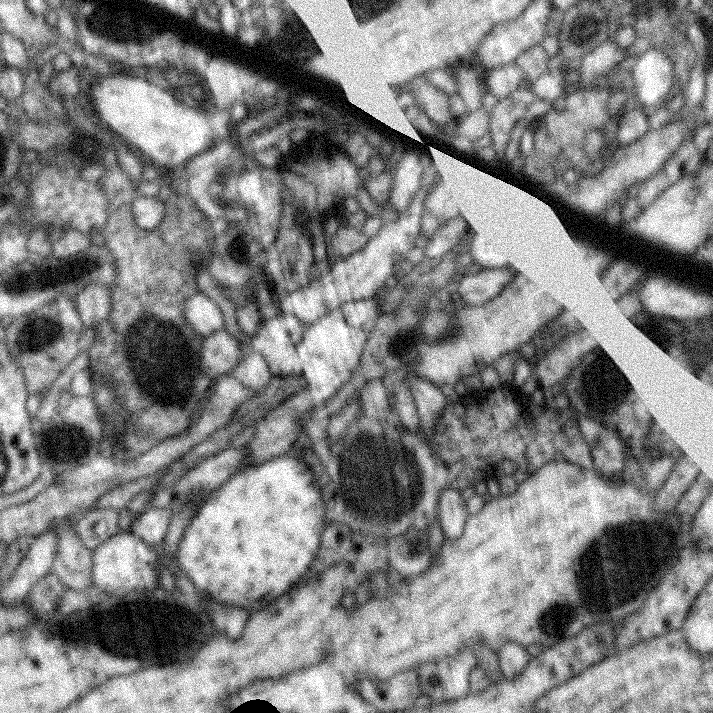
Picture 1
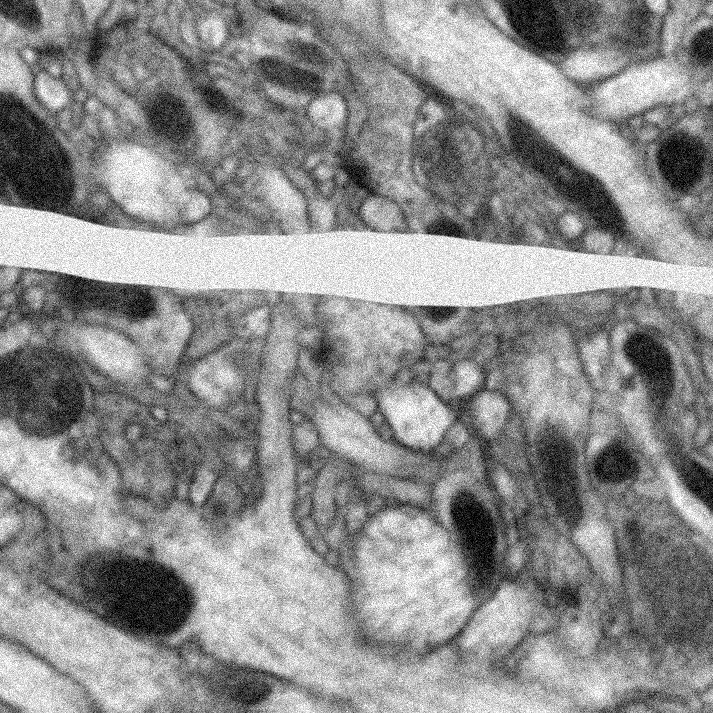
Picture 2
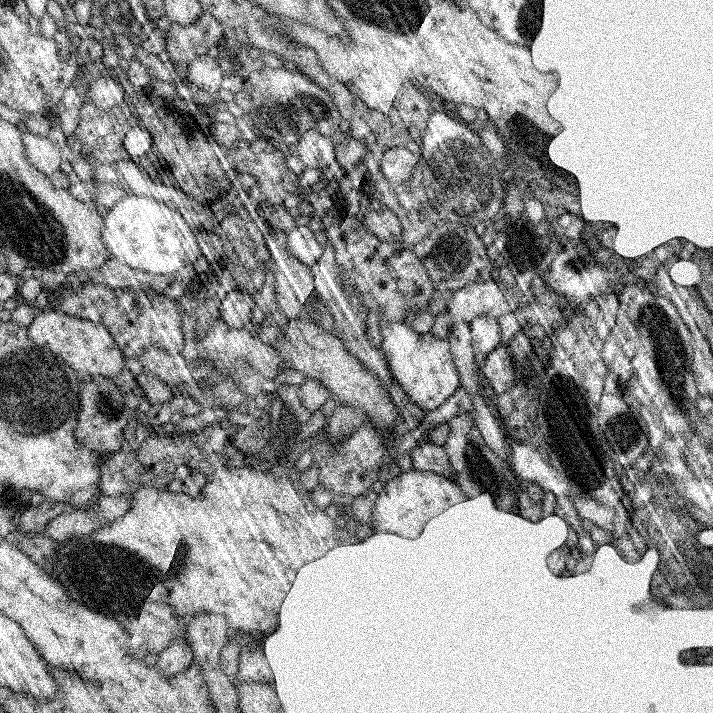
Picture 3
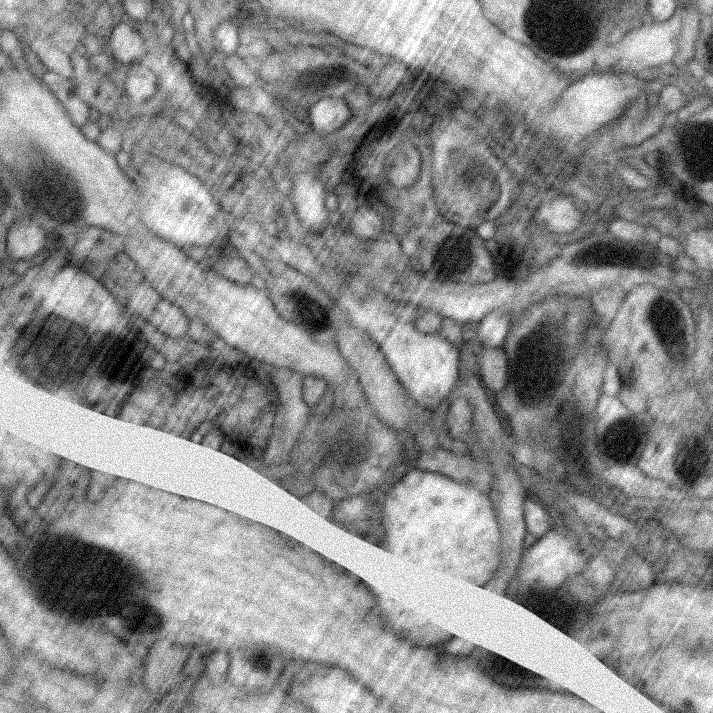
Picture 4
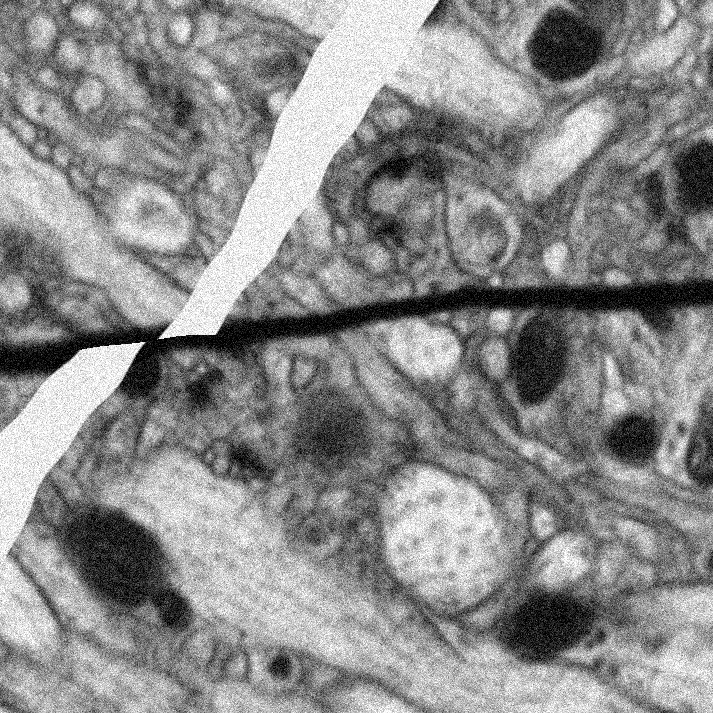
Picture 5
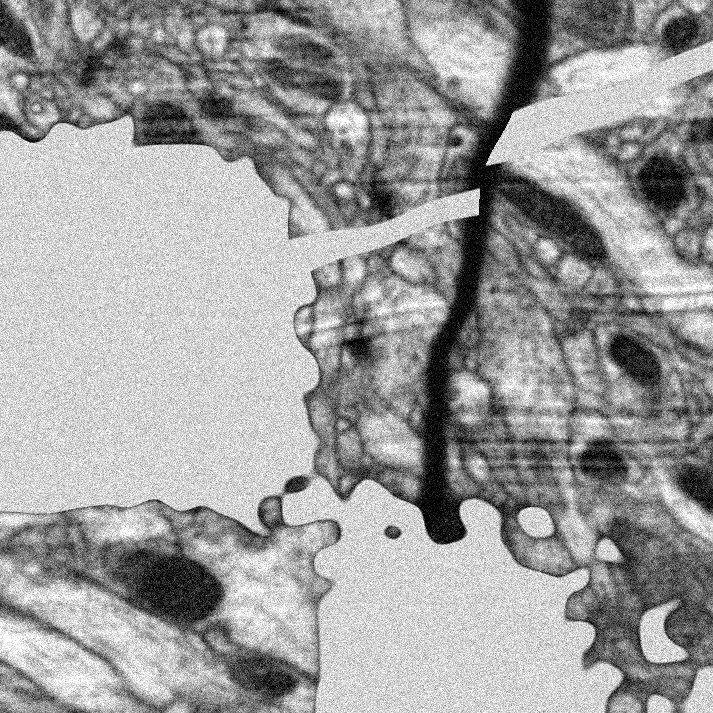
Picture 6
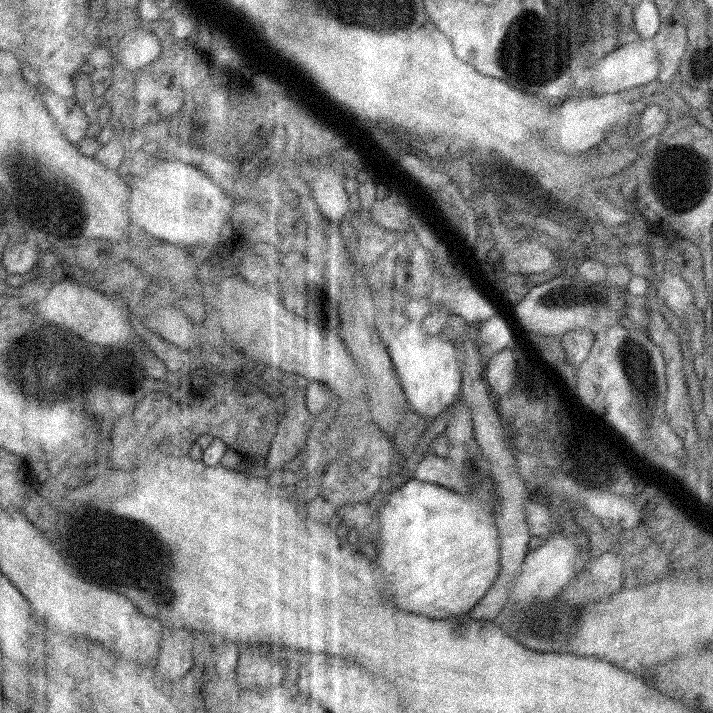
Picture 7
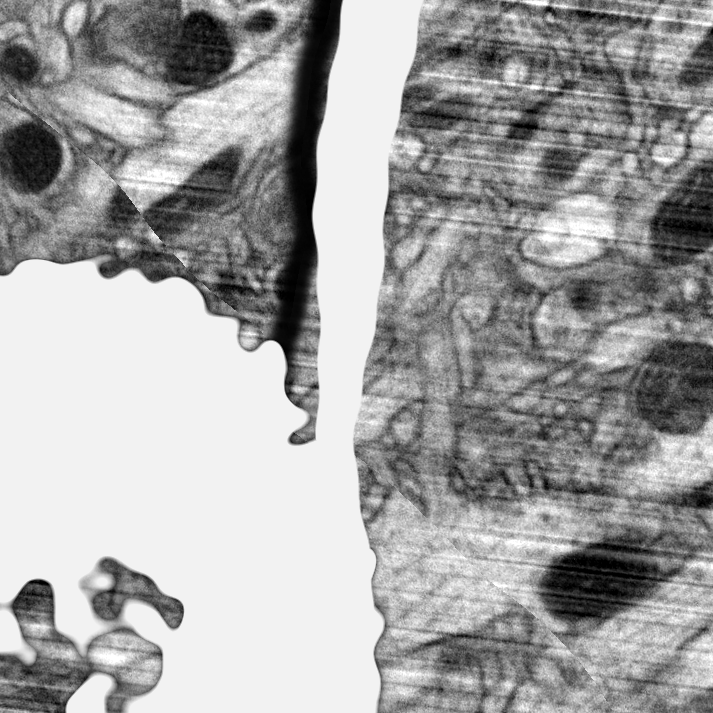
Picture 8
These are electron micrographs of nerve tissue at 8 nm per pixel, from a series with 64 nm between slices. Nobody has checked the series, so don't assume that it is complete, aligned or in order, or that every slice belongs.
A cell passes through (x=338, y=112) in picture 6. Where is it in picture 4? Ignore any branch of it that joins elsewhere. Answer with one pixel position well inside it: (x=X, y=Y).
(x=328, y=115)

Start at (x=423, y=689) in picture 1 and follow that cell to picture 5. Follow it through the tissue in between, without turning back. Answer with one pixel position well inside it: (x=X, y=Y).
(x=271, y=671)

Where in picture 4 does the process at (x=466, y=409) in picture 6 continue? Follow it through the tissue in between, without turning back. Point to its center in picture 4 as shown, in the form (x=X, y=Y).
(x=492, y=369)

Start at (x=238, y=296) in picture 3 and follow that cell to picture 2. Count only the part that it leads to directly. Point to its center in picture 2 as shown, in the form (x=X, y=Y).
(x=253, y=325)

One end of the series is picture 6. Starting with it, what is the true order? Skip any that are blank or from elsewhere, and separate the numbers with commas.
6, 2, 8, 3, 7, 4, 5, 1

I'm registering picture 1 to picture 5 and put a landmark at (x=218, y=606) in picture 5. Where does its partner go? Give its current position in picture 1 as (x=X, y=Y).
(x=498, y=626)

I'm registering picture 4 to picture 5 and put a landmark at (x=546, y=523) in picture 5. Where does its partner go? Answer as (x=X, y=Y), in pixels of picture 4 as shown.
(x=541, y=520)

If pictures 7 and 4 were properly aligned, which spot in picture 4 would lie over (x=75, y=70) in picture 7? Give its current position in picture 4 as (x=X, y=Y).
(x=73, y=53)

